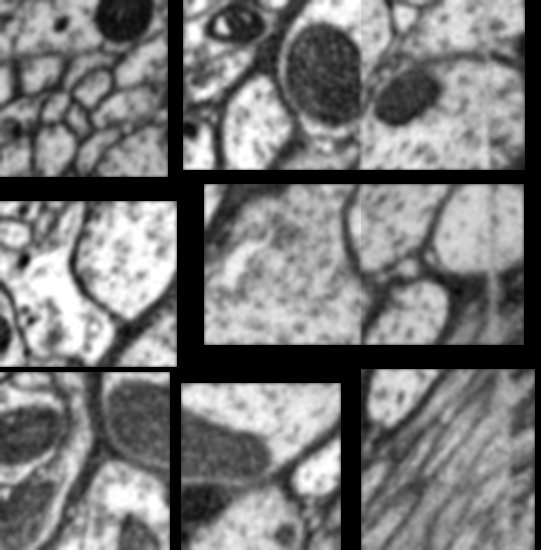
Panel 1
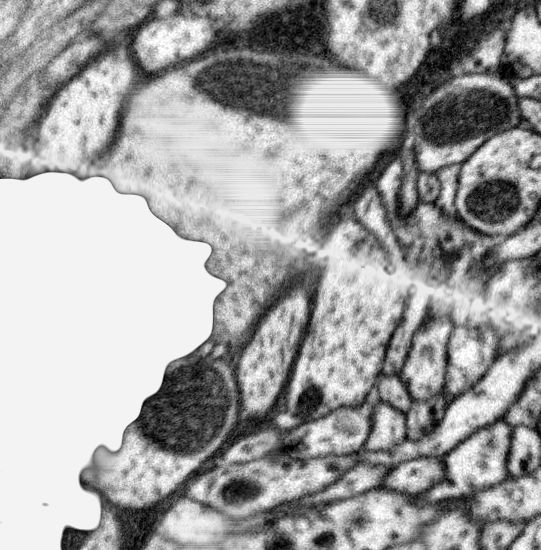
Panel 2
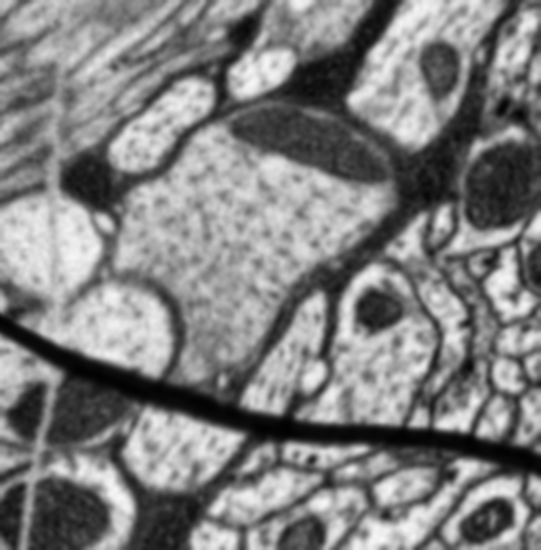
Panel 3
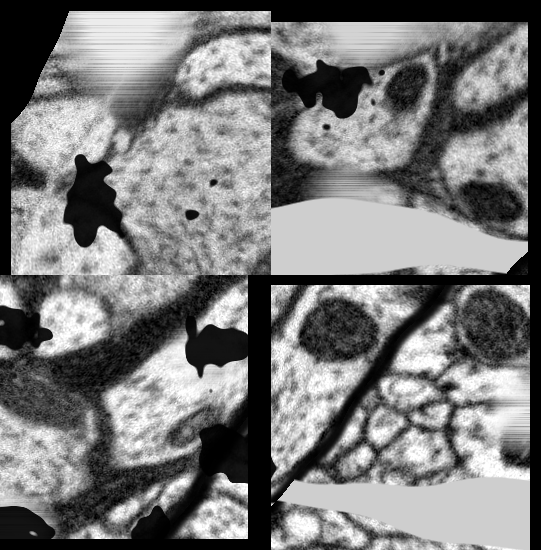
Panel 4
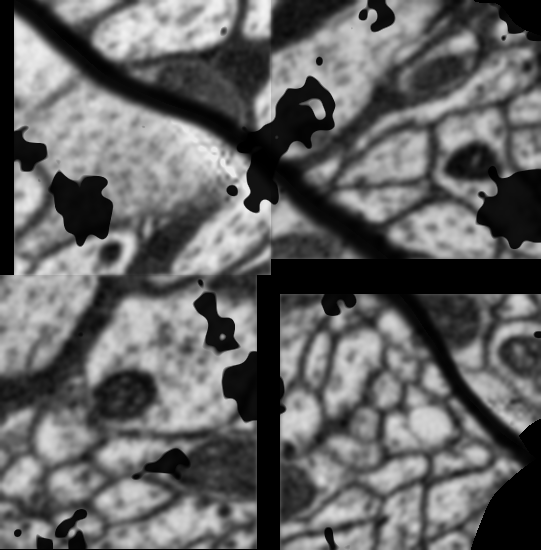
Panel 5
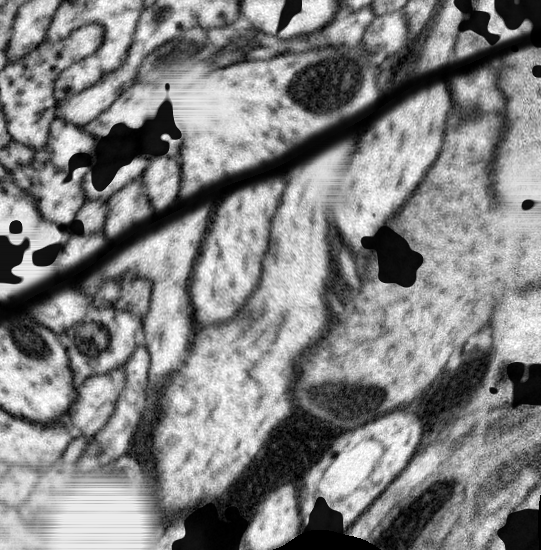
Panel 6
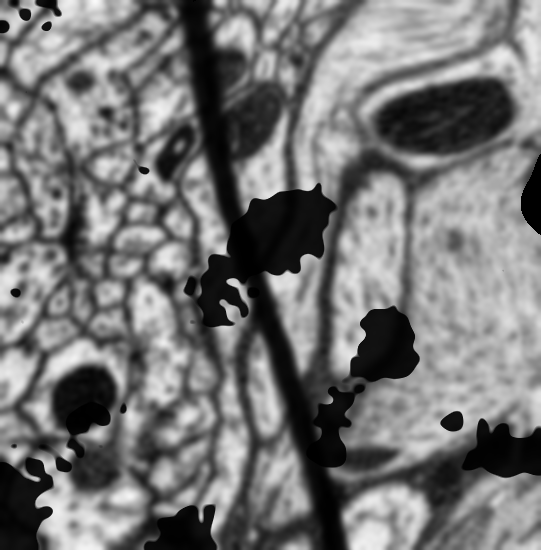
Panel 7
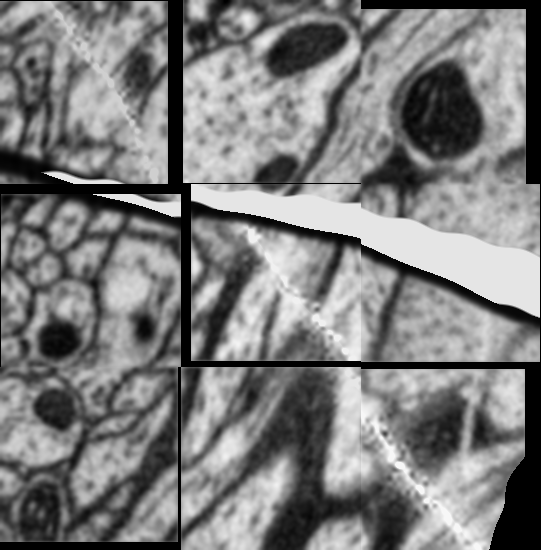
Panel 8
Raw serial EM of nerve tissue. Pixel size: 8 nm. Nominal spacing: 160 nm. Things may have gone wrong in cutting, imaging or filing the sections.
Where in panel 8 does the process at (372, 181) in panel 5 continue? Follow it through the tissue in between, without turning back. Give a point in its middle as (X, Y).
(140, 392)

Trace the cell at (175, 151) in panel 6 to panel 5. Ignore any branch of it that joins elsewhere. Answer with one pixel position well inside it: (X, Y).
(299, 421)

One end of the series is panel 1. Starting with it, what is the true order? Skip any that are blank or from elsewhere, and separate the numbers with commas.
1, 2, 3, 4, 5, 6, 7, 8

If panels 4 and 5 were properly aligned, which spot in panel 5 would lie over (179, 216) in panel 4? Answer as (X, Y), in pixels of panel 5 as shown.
(140, 169)

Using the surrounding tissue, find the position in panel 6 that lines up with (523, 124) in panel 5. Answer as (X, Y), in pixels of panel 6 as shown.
(1, 479)

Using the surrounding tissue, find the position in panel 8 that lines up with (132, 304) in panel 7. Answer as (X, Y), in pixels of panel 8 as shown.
(107, 249)

